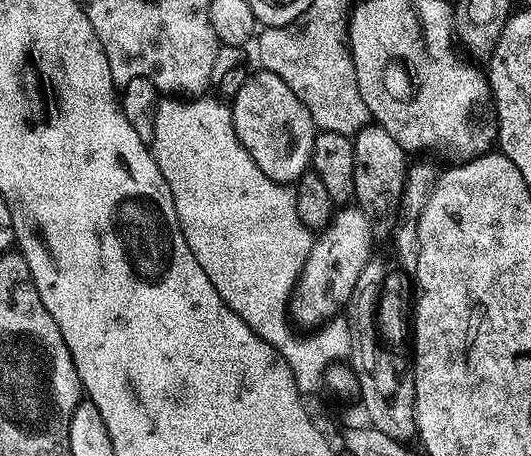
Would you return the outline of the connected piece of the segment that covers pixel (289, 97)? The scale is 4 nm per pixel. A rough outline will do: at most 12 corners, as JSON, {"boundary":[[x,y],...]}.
{"boundary":[[277,74],[248,75],[229,107],[269,178],[308,171],[317,129]]}

